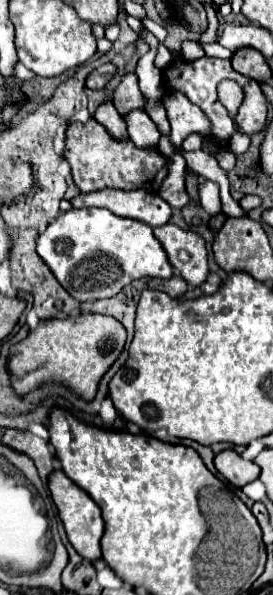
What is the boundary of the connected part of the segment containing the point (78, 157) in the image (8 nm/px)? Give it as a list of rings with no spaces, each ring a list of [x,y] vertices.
[[[89,118],[85,124],[71,122],[67,128],[63,156],[69,160],[73,170],[73,180],[81,192],[93,192],[99,188],[119,188],[119,190],[137,190],[159,192],[161,182],[167,178],[167,158],[157,150],[141,150],[131,144],[131,140],[119,142],[95,120]]]

